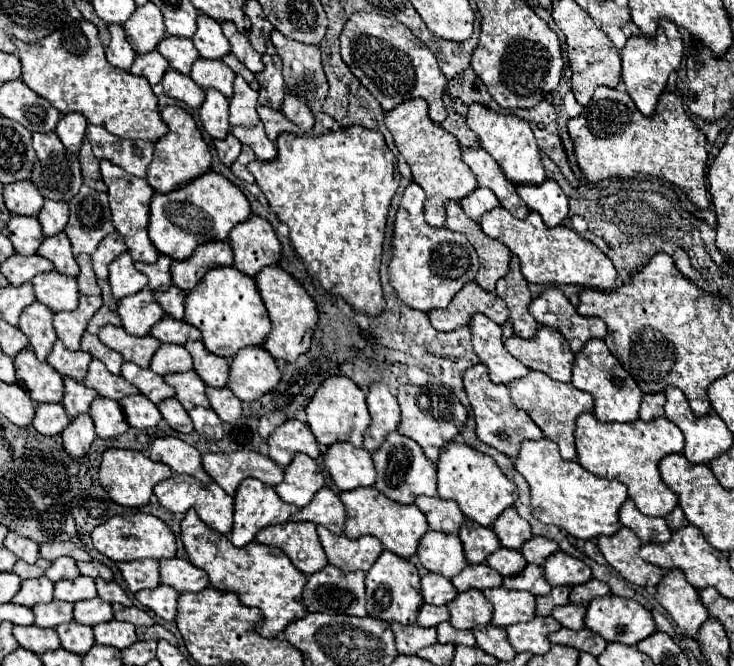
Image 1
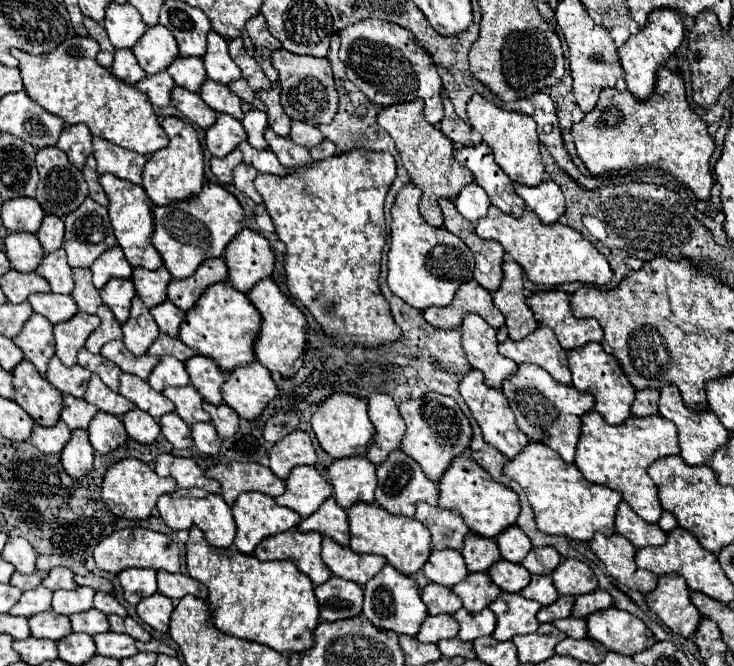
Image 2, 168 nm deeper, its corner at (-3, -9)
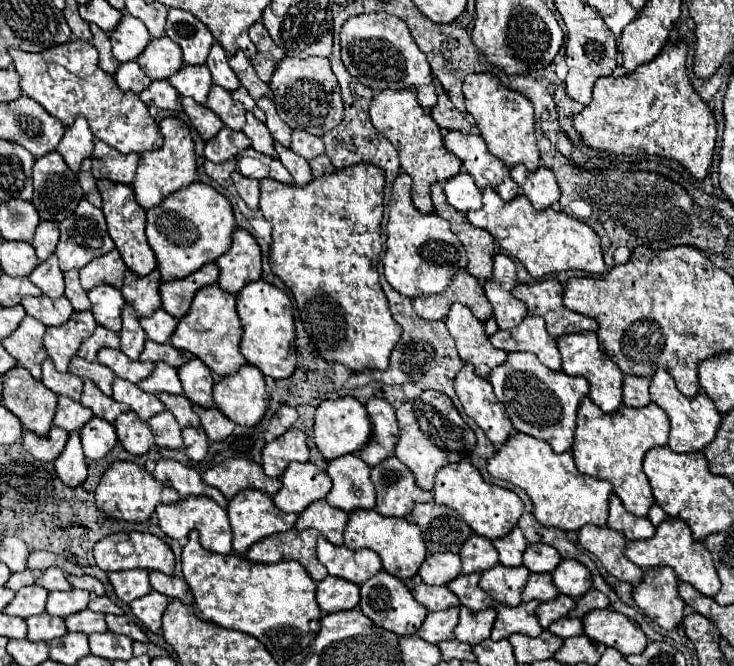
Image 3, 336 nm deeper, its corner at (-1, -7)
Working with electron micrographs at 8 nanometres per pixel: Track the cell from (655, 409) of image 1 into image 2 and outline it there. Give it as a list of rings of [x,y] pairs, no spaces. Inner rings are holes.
[[[637,390],[631,404],[633,416],[653,416],[659,414],[659,390]]]

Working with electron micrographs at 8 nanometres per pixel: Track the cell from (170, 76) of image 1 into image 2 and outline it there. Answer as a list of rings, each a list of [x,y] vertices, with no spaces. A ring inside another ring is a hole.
[[[175,86],[175,88],[173,88],[173,94],[171,94],[171,102],[173,102],[173,106],[179,108],[193,124],[201,126],[203,130],[207,130],[207,128],[215,122],[215,118],[217,118],[217,112],[211,110],[211,108],[201,100],[199,94],[189,92],[189,90],[185,90],[185,88]]]

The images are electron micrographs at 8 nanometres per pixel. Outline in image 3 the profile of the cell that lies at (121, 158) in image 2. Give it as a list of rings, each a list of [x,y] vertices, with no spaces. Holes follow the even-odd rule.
[[[95,140],[91,162],[93,162],[95,178],[109,178],[113,182],[131,184],[135,178],[139,154],[121,154],[115,148],[111,148],[109,144]]]

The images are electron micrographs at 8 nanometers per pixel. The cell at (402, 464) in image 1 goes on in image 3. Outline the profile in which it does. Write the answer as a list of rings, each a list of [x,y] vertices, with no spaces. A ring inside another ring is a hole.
[[[395,456],[373,466],[371,480],[377,490],[375,508],[383,516],[407,516],[417,502],[433,502],[433,494],[421,490],[413,472]]]

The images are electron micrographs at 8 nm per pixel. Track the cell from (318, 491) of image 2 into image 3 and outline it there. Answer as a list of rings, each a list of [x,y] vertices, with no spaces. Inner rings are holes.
[[[291,462],[281,478],[283,488],[273,496],[273,502],[283,512],[301,514],[311,502],[321,500],[331,490],[331,478],[311,462]]]

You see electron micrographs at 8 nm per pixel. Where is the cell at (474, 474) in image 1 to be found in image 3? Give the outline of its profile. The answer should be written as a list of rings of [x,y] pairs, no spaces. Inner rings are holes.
[[[465,460],[443,466],[437,472],[433,496],[435,496],[437,504],[445,504],[445,506],[457,510],[459,516],[471,526],[473,532],[477,532],[479,536],[485,536],[489,540],[509,534],[511,528],[517,526],[517,520],[523,514],[523,502],[519,500],[519,496],[515,492],[485,482],[483,476],[479,474],[479,470]]]

